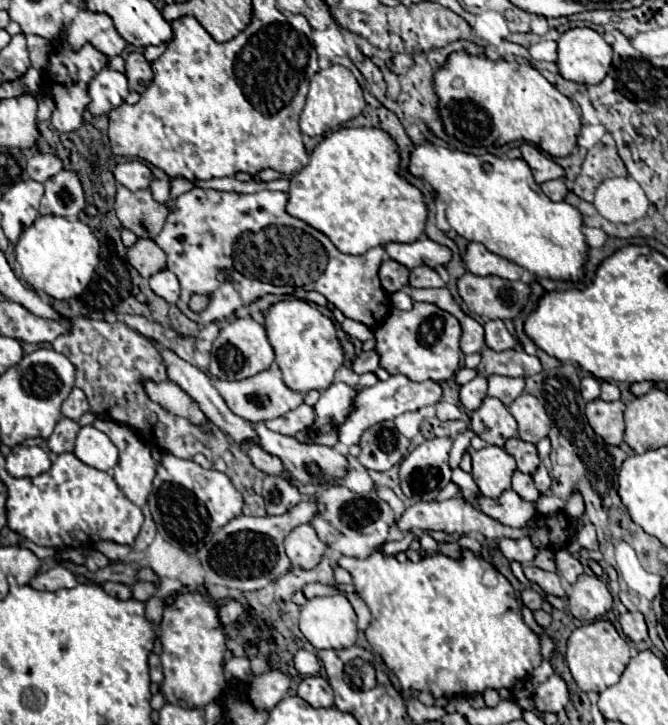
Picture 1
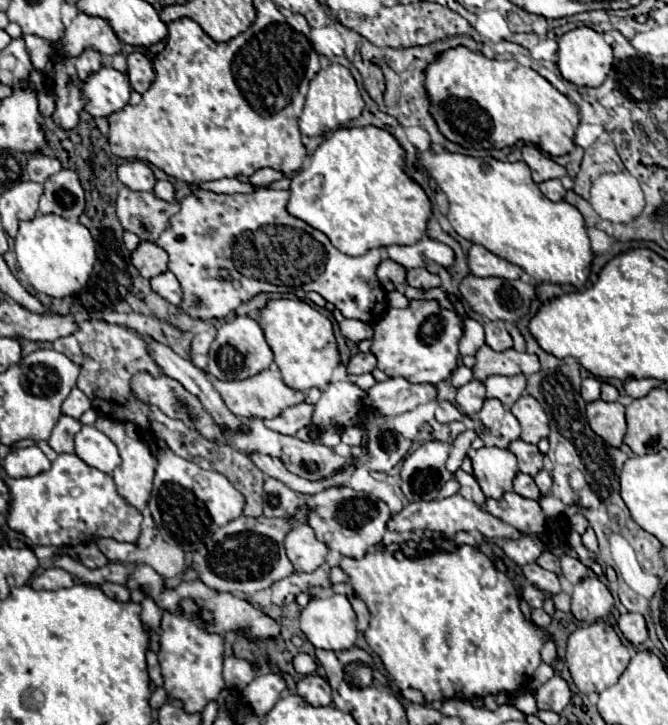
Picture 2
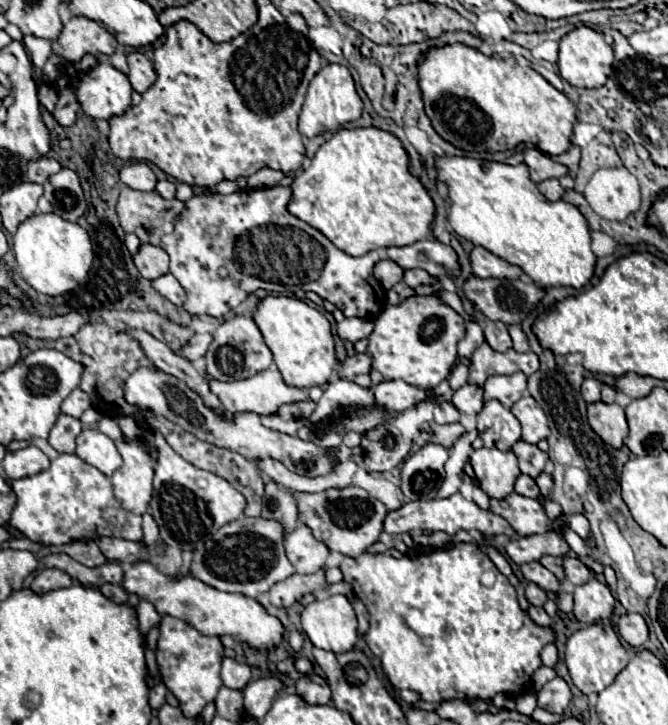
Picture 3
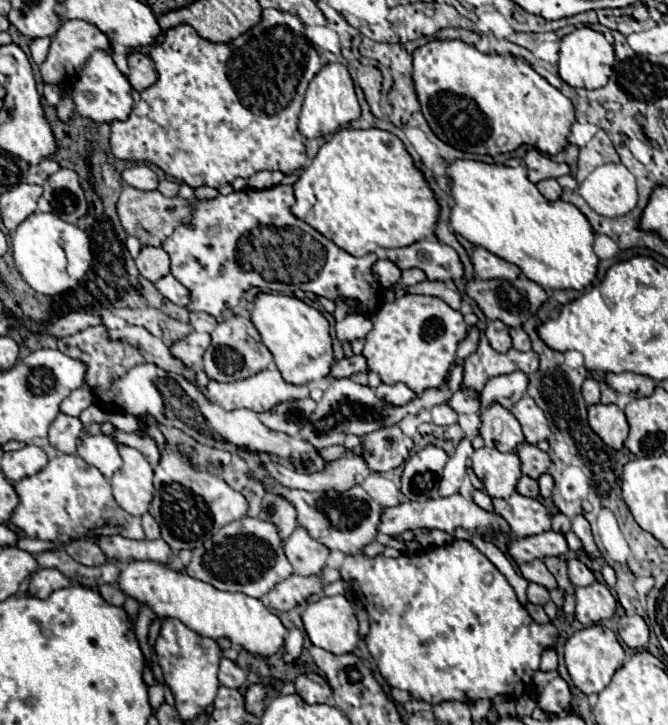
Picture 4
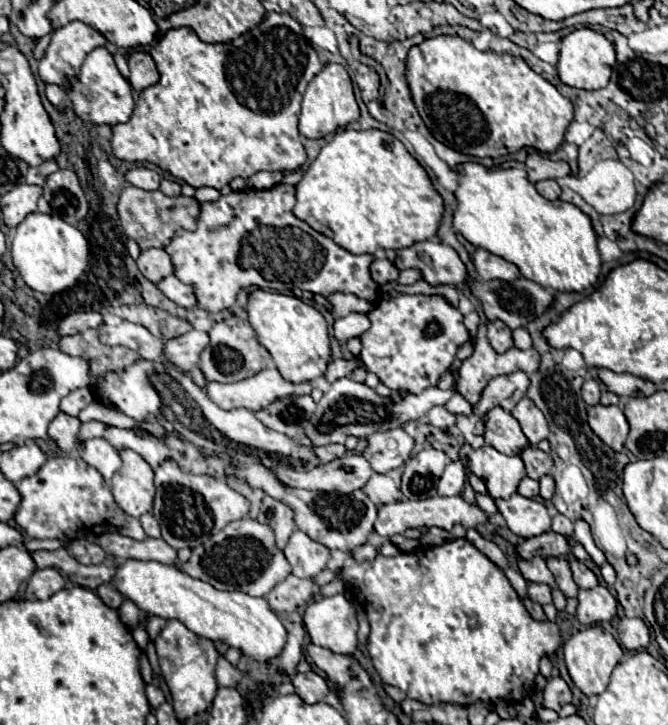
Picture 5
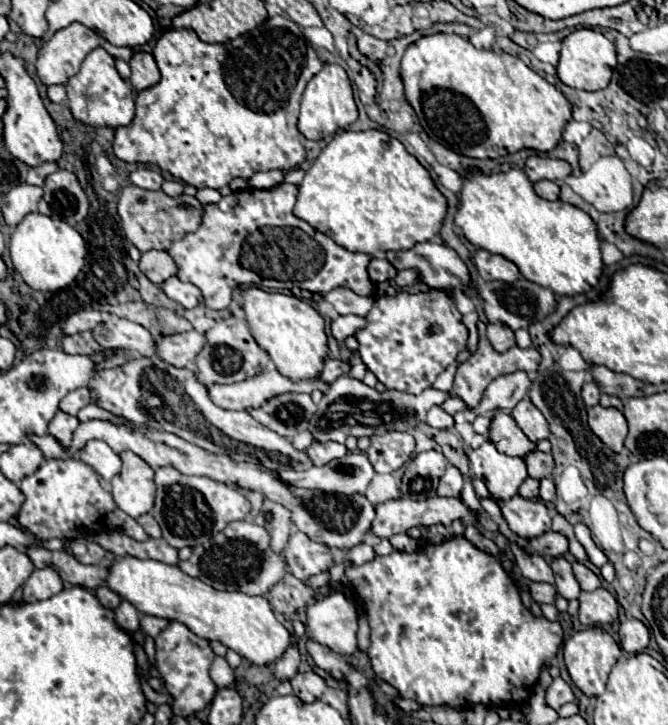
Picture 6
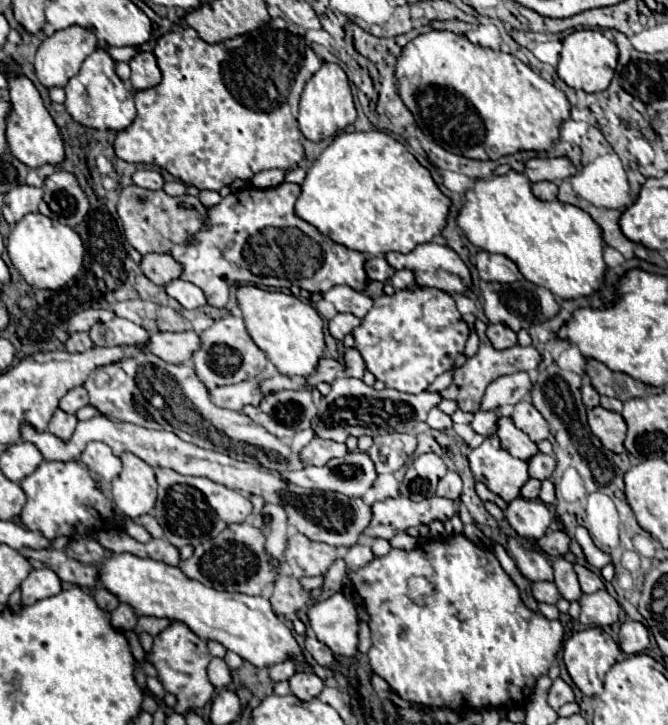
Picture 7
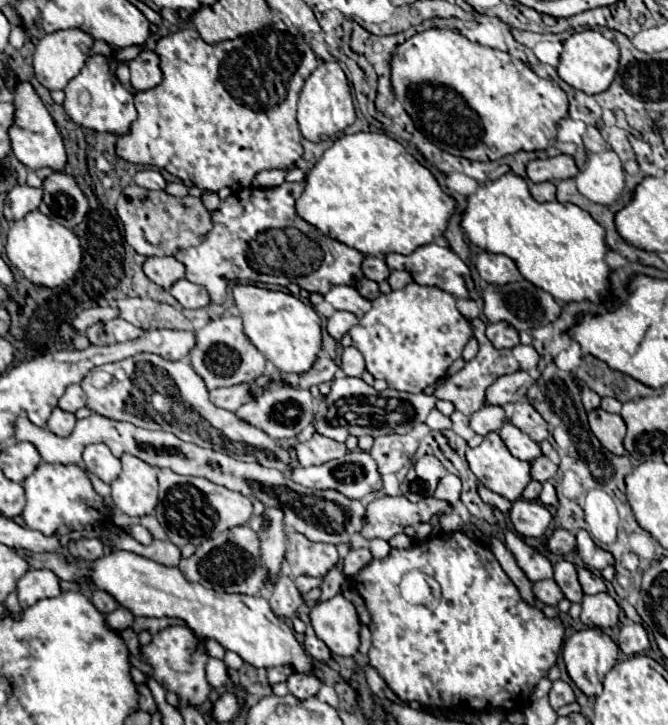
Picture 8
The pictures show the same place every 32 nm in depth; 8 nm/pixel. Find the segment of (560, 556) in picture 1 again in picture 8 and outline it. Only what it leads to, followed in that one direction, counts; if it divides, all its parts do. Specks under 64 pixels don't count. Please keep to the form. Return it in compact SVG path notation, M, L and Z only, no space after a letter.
M578 568L578 580L580 580L580 586L582 586L584 594L606 592L606 584L604 584L604 580L598 578L596 574L592 574L588 568Z

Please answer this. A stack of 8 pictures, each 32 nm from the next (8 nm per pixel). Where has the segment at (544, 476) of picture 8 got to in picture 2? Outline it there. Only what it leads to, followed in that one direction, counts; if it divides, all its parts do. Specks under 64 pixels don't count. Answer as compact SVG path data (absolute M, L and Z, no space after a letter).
M514 440L512 444L508 444L508 450L518 458L520 472L536 476L536 472L542 468L542 454L534 444L528 444L524 440Z

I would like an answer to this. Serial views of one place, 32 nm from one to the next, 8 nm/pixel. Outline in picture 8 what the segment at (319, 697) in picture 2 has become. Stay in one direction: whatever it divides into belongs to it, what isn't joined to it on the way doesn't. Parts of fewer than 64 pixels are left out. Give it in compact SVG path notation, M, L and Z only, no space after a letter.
M296 672L296 674L292 674L288 678L288 690L298 700L308 700L308 698L316 696L320 688L322 688L322 682L314 674L300 674L300 672Z

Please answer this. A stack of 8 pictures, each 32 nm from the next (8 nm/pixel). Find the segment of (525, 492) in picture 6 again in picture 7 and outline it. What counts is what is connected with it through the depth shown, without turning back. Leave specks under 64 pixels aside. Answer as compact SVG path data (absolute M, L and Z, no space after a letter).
M528 480L524 484L524 488L520 490L520 496L522 498L528 498L528 500L536 500L538 498L538 492L540 492L540 480Z

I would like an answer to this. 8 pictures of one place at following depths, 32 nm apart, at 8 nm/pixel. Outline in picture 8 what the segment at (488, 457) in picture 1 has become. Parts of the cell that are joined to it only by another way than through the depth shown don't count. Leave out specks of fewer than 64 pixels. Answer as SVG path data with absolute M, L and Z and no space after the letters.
M496 432L484 436L484 442L466 450L466 460L474 476L492 492L514 502L522 496L530 478L530 464L514 458Z

